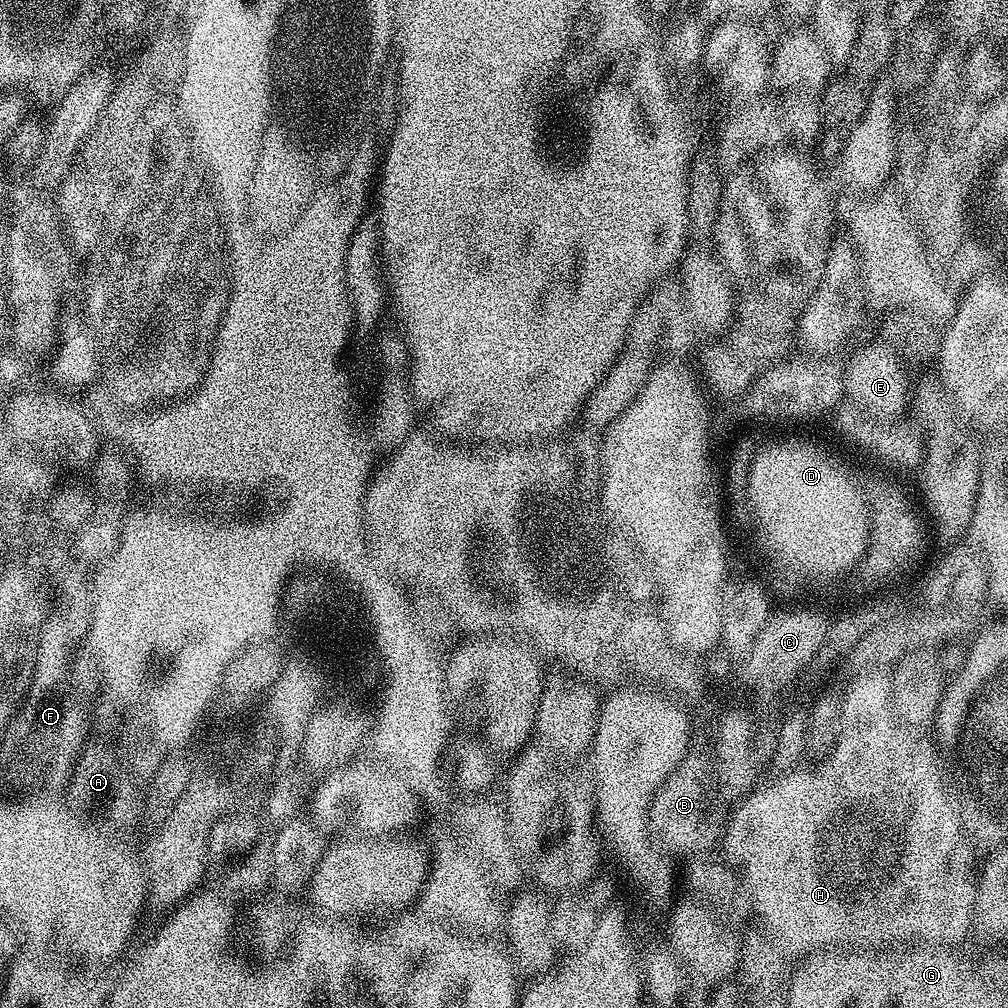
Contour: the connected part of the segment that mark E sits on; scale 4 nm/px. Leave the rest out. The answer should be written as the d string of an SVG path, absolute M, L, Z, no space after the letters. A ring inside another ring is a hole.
M879 342L880 344L864 344L852 357L848 360L848 365L843 365L844 374L844 395L851 403L855 404L868 416L875 416L878 420L895 421L897 418L905 415L906 409L910 404L910 384L908 388L908 376L906 365L899 352L887 342Z

